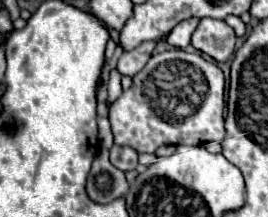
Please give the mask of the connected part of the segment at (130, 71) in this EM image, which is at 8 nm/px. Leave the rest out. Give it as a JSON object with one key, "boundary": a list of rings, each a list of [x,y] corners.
{"boundary":[[[166,35],[160,37],[160,39],[156,39],[156,41],[146,41],[146,43],[138,45],[138,47],[132,49],[132,51],[124,51],[122,57],[118,59],[118,65],[116,65],[118,73],[120,73],[120,75],[134,77],[134,75],[148,63],[148,59],[150,59],[154,47],[158,45],[158,41],[166,41]]]}

